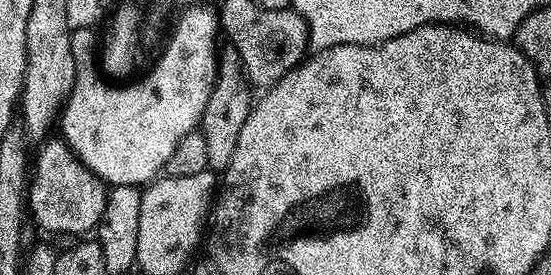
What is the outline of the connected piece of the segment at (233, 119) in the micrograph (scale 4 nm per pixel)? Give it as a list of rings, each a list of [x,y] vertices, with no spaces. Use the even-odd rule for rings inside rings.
[[[225,46],[218,55],[216,86],[210,93],[210,101],[206,101],[204,116],[200,119],[199,130],[206,141],[206,157],[208,166],[213,172],[223,173],[230,165],[230,157],[234,157],[234,145],[238,145],[238,133],[242,133],[242,125],[246,125],[246,117],[252,111],[254,95],[244,74],[242,57],[238,49]]]

